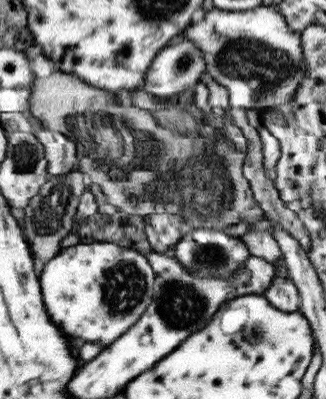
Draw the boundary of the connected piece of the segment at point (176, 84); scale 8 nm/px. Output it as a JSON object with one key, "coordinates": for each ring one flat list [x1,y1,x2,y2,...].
{"coordinates":[[190,41,160,49,147,67,139,89,157,98,169,98,193,88,206,71,202,53]]}

